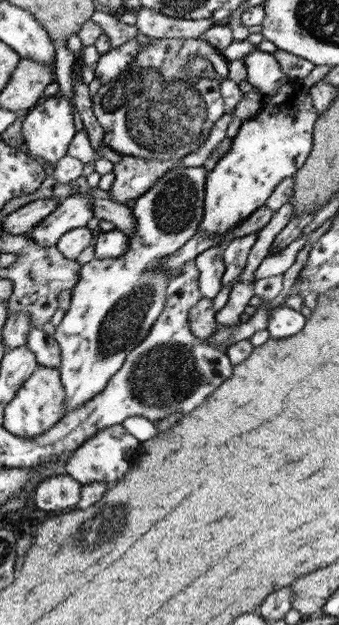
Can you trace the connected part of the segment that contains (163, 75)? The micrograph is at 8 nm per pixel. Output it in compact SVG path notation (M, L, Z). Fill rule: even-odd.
M162 39L154 40L146 46L139 46L138 55L121 73L110 87L110 93L100 91L100 107L94 95L92 110L98 117L98 123L104 130L103 142L110 149L119 152L122 156L134 155L146 159L181 159L189 153L198 151L214 127L214 123L226 113L224 99L220 94L220 82L228 79L229 60L220 50L212 47L206 40L201 39ZM201 55L209 59L217 70L217 77L212 81L200 79L189 74L185 67L191 57Z

